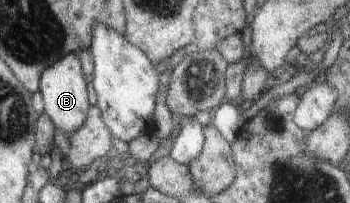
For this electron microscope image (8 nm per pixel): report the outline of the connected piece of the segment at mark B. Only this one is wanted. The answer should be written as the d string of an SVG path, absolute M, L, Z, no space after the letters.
M66 54L60 60L51 62L51 65L40 76L38 89L42 93L44 110L55 128L66 132L68 135L76 132L84 124L91 106L88 103L86 84L80 59L76 54Z

